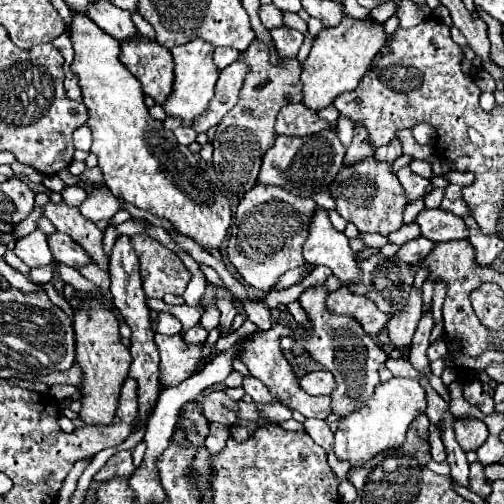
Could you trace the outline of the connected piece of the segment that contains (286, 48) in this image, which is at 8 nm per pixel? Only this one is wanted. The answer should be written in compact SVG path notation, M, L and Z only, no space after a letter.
M286 26L284 28L276 28L270 34L272 34L272 40L274 40L278 56L282 56L282 58L294 58L298 48L304 42L304 34L302 32L286 28Z

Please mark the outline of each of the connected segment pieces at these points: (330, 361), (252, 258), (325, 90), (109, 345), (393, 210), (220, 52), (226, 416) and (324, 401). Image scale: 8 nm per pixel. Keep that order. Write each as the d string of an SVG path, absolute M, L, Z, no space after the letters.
M318 284L314 288L308 288L300 294L300 304L306 310L308 318L314 324L314 330L308 332L304 348L310 352L310 356L320 362L326 370L330 370L336 378L336 388L330 394L332 396L332 412L340 418L348 416L350 412L364 406L364 402L372 396L374 388L378 386L378 368L386 362L386 352L364 332L360 330L360 324L356 320L348 320L348 316L336 316L326 310L324 298L326 298L324 284Z
M254 186L252 192L242 196L232 218L226 252L232 266L240 272L246 284L266 292L280 280L286 270L304 264L302 244L308 236L308 226L314 212L316 202L312 198L300 198L276 186Z
M344 16L340 26L324 28L310 50L310 56L302 64L302 104L314 112L330 106L338 94L352 92L370 70L372 58L384 46L386 34L382 32L382 24L368 24L368 20L354 20Z
M82 300L80 310L74 314L74 330L76 330L76 364L84 370L82 392L82 410L80 416L86 424L110 424L116 414L120 386L128 374L130 352L120 342L118 320L112 312L90 312L90 310L106 310L106 306L98 300Z
M366 158L352 168L342 168L330 184L330 194L336 200L336 212L344 220L354 222L360 232L376 232L386 236L402 226L402 212L408 200L404 200L404 190L400 188L396 174L390 172L388 164Z
M216 48L212 58L214 58L214 64L222 70L222 68L226 68L228 64L232 64L238 56L240 56L240 52L234 50L234 48Z
M210 392L208 396L202 396L200 400L196 400L202 416L212 422L212 418L216 418L216 422L224 424L224 426L234 426L236 424L236 402L230 400L224 392Z
M276 324L268 332L254 334L252 340L248 340L244 344L244 348L240 350L240 360L246 364L246 368L250 370L252 376L256 376L258 380L262 380L262 384L270 390L272 396L278 398L278 402L282 402L290 410L298 410L306 418L320 418L320 420L324 420L330 414L330 396L310 396L310 394L306 394L300 388L298 378L294 374L294 368L290 366L290 362L284 358L282 350L280 350L280 338L282 338L282 334L294 334L294 328Z

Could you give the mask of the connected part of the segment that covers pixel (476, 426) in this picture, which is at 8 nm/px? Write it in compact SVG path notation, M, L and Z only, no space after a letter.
M476 418L456 420L454 428L456 428L456 440L464 448L464 452L478 450L488 438L486 424L482 420L476 420Z

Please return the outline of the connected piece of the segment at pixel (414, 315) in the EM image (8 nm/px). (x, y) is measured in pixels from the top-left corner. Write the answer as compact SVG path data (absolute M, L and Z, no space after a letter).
M412 290L408 304L404 308L402 314L392 316L392 320L388 322L388 336L394 342L394 348L398 352L402 352L402 358L408 360L410 356L410 344L418 326L418 320L422 318L422 298L420 298L420 290Z

